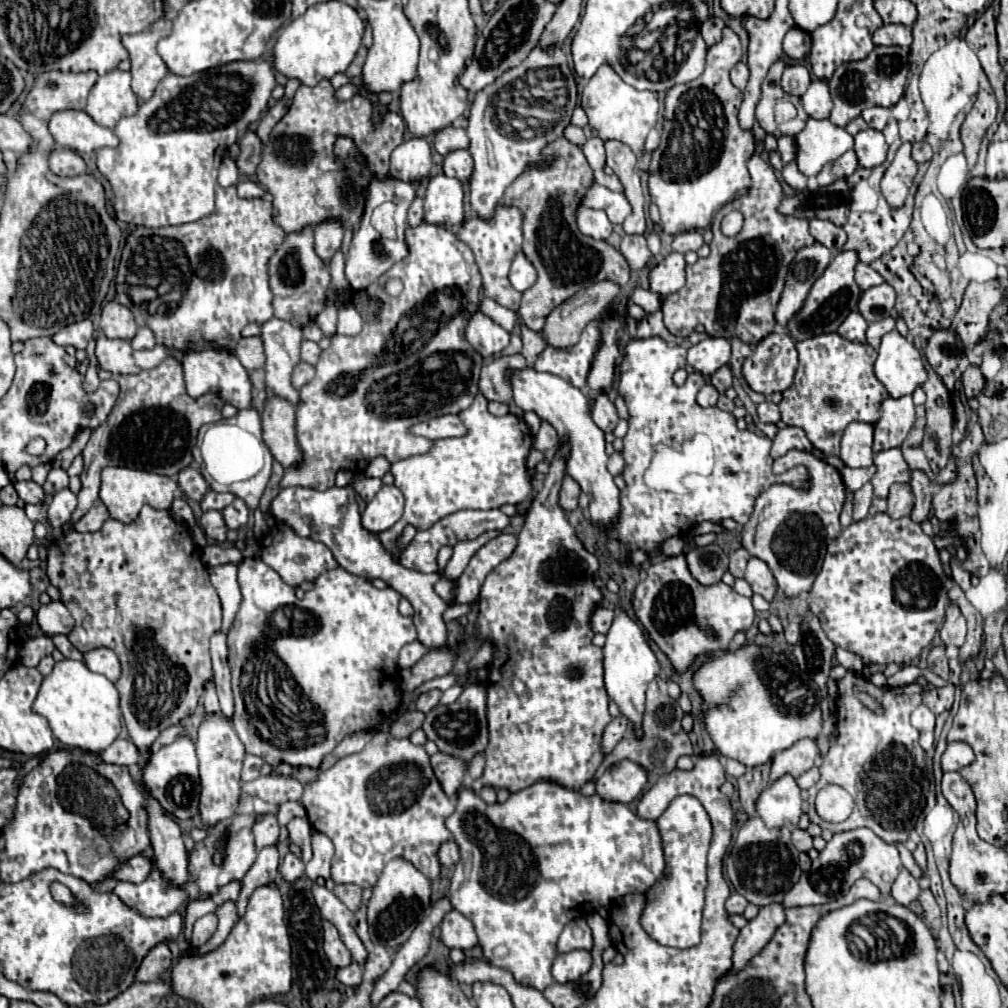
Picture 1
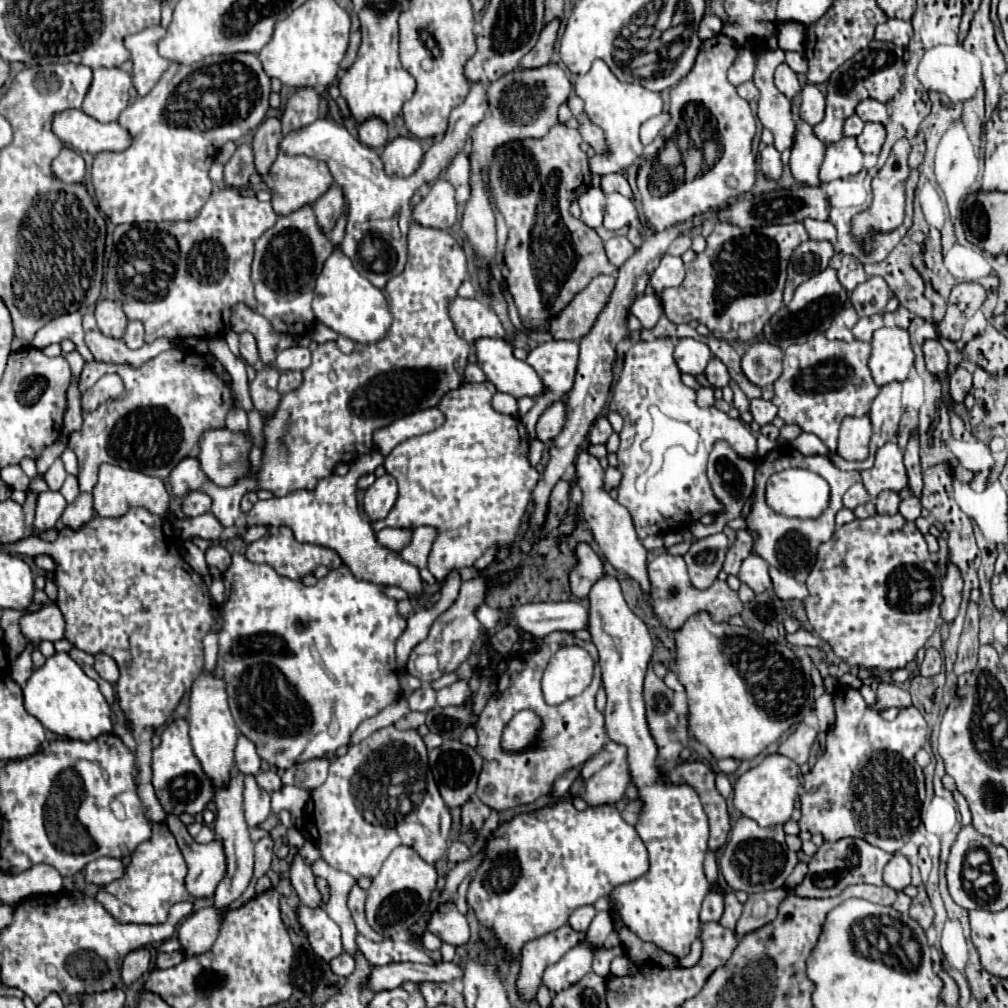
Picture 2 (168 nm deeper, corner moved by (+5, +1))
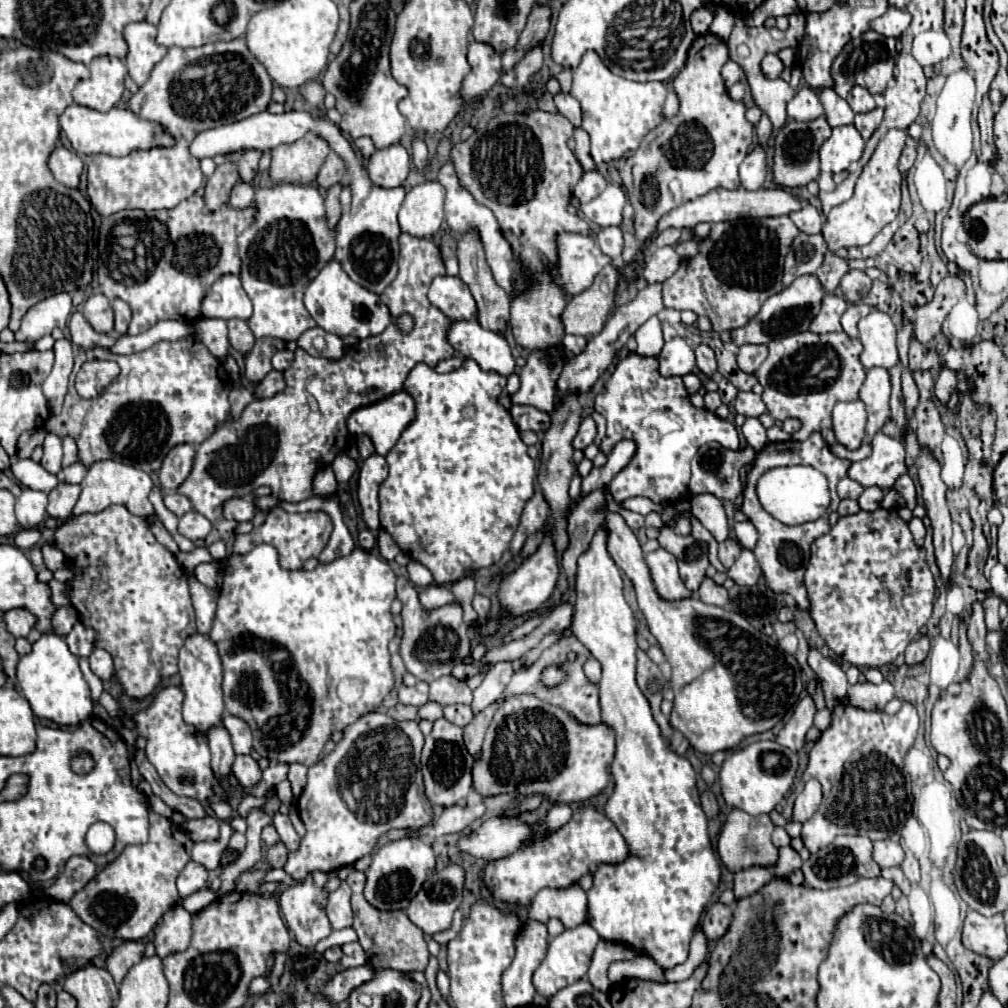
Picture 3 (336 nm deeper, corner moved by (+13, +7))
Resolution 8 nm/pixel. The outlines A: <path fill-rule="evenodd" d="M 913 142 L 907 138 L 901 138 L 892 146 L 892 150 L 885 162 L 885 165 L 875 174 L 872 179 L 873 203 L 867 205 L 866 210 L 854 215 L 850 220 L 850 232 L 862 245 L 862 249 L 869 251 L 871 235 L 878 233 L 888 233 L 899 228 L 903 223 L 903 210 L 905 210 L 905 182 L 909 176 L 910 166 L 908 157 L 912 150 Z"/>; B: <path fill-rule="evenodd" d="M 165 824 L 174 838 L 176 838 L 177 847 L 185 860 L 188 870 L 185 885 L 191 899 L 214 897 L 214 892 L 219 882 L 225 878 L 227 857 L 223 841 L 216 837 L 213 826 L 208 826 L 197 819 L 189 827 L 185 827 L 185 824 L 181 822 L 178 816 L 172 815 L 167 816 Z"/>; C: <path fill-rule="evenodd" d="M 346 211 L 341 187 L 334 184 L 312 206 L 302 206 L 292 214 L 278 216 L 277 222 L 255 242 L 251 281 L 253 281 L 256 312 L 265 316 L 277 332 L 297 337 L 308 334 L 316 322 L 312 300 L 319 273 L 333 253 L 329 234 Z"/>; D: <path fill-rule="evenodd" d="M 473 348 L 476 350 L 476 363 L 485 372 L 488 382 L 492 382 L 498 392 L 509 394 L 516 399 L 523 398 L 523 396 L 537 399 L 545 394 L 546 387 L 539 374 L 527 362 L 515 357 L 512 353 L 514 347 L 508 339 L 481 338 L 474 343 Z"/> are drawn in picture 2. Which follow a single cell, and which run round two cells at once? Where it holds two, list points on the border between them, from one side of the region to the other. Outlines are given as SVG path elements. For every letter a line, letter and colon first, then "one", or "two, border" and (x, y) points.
A: one
B: two, border (187, 827), (189, 835), (195, 841), (207, 842), (215, 836)
C: two, border (312, 206), (316, 223), (327, 235)
D: one

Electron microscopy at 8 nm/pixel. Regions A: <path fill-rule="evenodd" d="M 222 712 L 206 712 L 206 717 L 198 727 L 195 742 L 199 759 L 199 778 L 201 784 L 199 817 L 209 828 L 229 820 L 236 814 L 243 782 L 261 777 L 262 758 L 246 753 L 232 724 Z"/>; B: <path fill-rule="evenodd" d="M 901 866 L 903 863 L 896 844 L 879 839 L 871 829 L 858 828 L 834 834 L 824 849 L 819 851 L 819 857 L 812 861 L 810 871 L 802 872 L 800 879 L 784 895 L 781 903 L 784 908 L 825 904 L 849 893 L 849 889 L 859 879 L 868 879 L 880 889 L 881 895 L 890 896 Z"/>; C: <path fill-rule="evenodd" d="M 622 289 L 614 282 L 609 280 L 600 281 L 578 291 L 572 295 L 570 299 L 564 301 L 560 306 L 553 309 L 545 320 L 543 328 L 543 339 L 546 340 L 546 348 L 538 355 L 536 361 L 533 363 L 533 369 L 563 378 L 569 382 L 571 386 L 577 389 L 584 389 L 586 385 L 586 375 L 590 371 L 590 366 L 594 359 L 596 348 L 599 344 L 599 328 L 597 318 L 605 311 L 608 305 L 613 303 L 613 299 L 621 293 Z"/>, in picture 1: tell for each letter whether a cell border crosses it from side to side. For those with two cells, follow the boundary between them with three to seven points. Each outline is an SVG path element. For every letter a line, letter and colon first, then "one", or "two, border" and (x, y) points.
A: two, border (247, 753), (242, 759), (240, 770), (240, 778), (243, 781)
B: one
C: two, border (596, 320), (592, 320), (581, 331), (579, 339), (570, 346), (547, 345)

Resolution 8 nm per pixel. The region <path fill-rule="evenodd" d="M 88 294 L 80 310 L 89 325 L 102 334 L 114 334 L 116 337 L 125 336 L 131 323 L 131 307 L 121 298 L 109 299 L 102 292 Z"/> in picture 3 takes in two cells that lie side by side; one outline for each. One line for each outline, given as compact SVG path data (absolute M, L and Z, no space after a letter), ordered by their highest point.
M96 291L97 294L88 294L80 310L89 325L102 334L114 333L114 312L112 308L112 299L103 295L102 292Z
M121 298L112 299L112 308L114 312L114 335L116 337L125 336L129 323L131 323L132 312L131 307L127 305Z

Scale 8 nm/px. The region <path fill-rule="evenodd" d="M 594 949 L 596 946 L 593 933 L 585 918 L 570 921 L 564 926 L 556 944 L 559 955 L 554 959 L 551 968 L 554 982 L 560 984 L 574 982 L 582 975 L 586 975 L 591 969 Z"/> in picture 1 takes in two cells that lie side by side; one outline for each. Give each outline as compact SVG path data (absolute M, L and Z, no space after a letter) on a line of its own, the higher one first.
M585 918L573 919L564 926L556 944L556 951L559 954L575 950L586 950L592 953L594 949L596 946L594 946L593 933Z
M586 950L561 953L553 961L551 972L554 982L564 984L574 982L590 971L593 954Z

